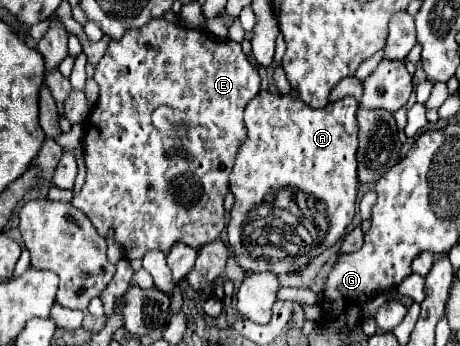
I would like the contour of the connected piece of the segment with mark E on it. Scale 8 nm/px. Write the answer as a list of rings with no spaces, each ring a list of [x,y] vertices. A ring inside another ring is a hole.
[[[161,17],[161,19],[153,19],[153,23],[147,23],[145,27],[141,27],[141,31],[127,31],[121,39],[111,39],[103,59],[95,67],[95,75],[93,77],[95,77],[101,93],[99,93],[97,105],[93,107],[89,117],[85,119],[83,153],[85,153],[87,177],[85,177],[83,187],[73,195],[73,201],[71,201],[73,207],[77,207],[77,209],[85,211],[85,215],[89,215],[89,219],[93,221],[93,225],[95,225],[95,229],[97,229],[97,233],[101,237],[107,237],[109,231],[111,231],[115,243],[119,243],[123,247],[123,251],[127,253],[129,261],[143,259],[143,255],[147,251],[153,251],[153,249],[169,253],[169,249],[177,241],[187,243],[187,245],[191,245],[195,249],[201,249],[203,245],[211,243],[213,239],[219,239],[223,229],[225,229],[223,199],[225,199],[225,193],[229,189],[229,173],[231,173],[233,163],[235,163],[237,147],[245,141],[243,111],[245,111],[247,103],[259,93],[259,73],[249,63],[247,55],[241,49],[241,43],[235,43],[235,41],[213,41],[211,35],[205,33],[203,29],[191,29],[185,23],[171,23],[171,21]],[[161,105],[169,105],[174,111],[174,133],[172,135],[163,135],[151,123],[151,113],[157,107],[161,107]]]

